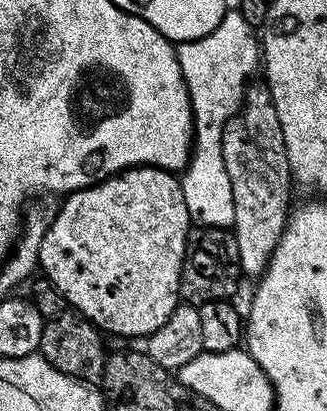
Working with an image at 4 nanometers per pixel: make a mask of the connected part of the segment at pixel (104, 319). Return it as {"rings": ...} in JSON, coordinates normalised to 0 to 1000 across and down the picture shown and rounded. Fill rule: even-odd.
{"rings":[[[410,404],[401,414],[376,414],[367,423],[349,423],[339,433],[297,443],[291,453],[199,474],[187,491],[190,504],[180,506],[177,523],[168,518],[156,528],[147,564],[135,564],[135,584],[122,594],[116,645],[125,664],[177,703],[183,720],[196,720],[205,747],[269,776],[281,791],[300,796],[303,805],[327,815],[330,810],[364,813],[373,822],[425,822],[425,827],[477,808],[477,798],[489,798],[489,788],[502,788],[502,779],[514,779],[514,769],[526,769],[532,752],[550,742],[544,693],[557,669],[557,635],[569,620],[569,577],[581,572],[587,557],[575,526],[575,496],[563,496],[563,467],[547,426],[495,414],[483,404]]]}

